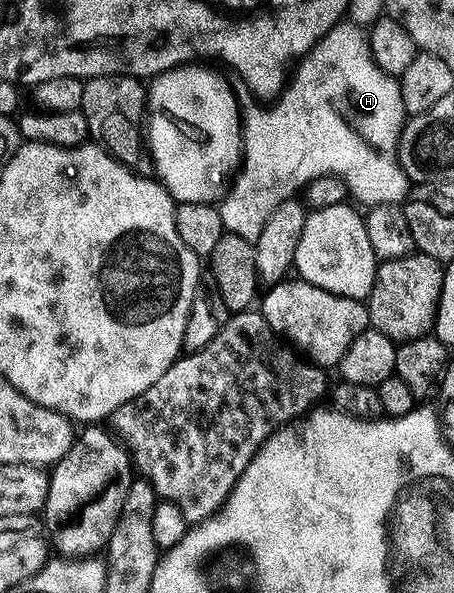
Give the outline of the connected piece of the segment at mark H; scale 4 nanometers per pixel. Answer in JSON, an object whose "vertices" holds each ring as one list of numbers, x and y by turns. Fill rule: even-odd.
{"vertices":[[343,20,338,25,333,26,320,41,297,63,298,71,293,71,292,77,285,83,284,89,277,95,274,105,274,114,258,114,261,105,250,104,246,110,243,109,240,114,240,127,242,130,242,157,240,159,240,169,237,171,236,177,233,179,232,185,227,189,224,197,220,202,222,211,222,224,227,234,235,234,244,240,255,243,260,236,260,232,264,232,264,224,268,224,268,216,272,216,272,212,276,212,276,208,280,208,280,204,284,204,284,200,295,197,303,188,307,187,310,182,318,177,340,177,345,179,349,190,349,197,355,203,363,202,363,207,379,206,380,204,402,204,406,201,407,194,412,189,410,177,404,171,398,162,398,138,402,135,403,125,408,117,408,112,404,108,404,100,402,99,402,87,399,79,393,74,385,74,372,60,372,52,370,51,370,40,367,31,356,23],[306,106,314,106,314,114,310,114,310,118,314,118,314,122,306,122],[306,126,314,126,314,130,310,130,310,134,314,134,314,138,318,138,318,142,314,142,314,146,310,146,310,154,306,154]]}

